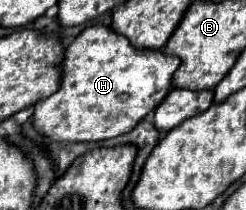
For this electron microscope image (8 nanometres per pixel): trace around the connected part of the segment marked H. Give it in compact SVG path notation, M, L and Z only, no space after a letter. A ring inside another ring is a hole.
M106 25L86 27L64 51L60 89L34 105L34 129L58 143L104 141L124 135L166 97L178 65L178 57L168 57L160 49L134 49L126 37L116 35Z

